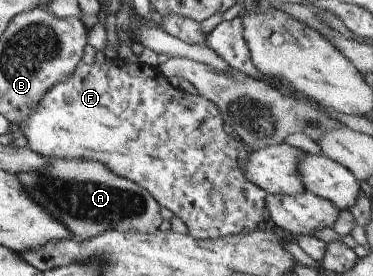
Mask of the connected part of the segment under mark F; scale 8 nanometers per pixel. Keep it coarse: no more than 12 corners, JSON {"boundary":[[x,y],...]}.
{"boundary":[[80,61],[17,125],[47,159],[137,184],[193,239],[267,193],[214,103]]}

